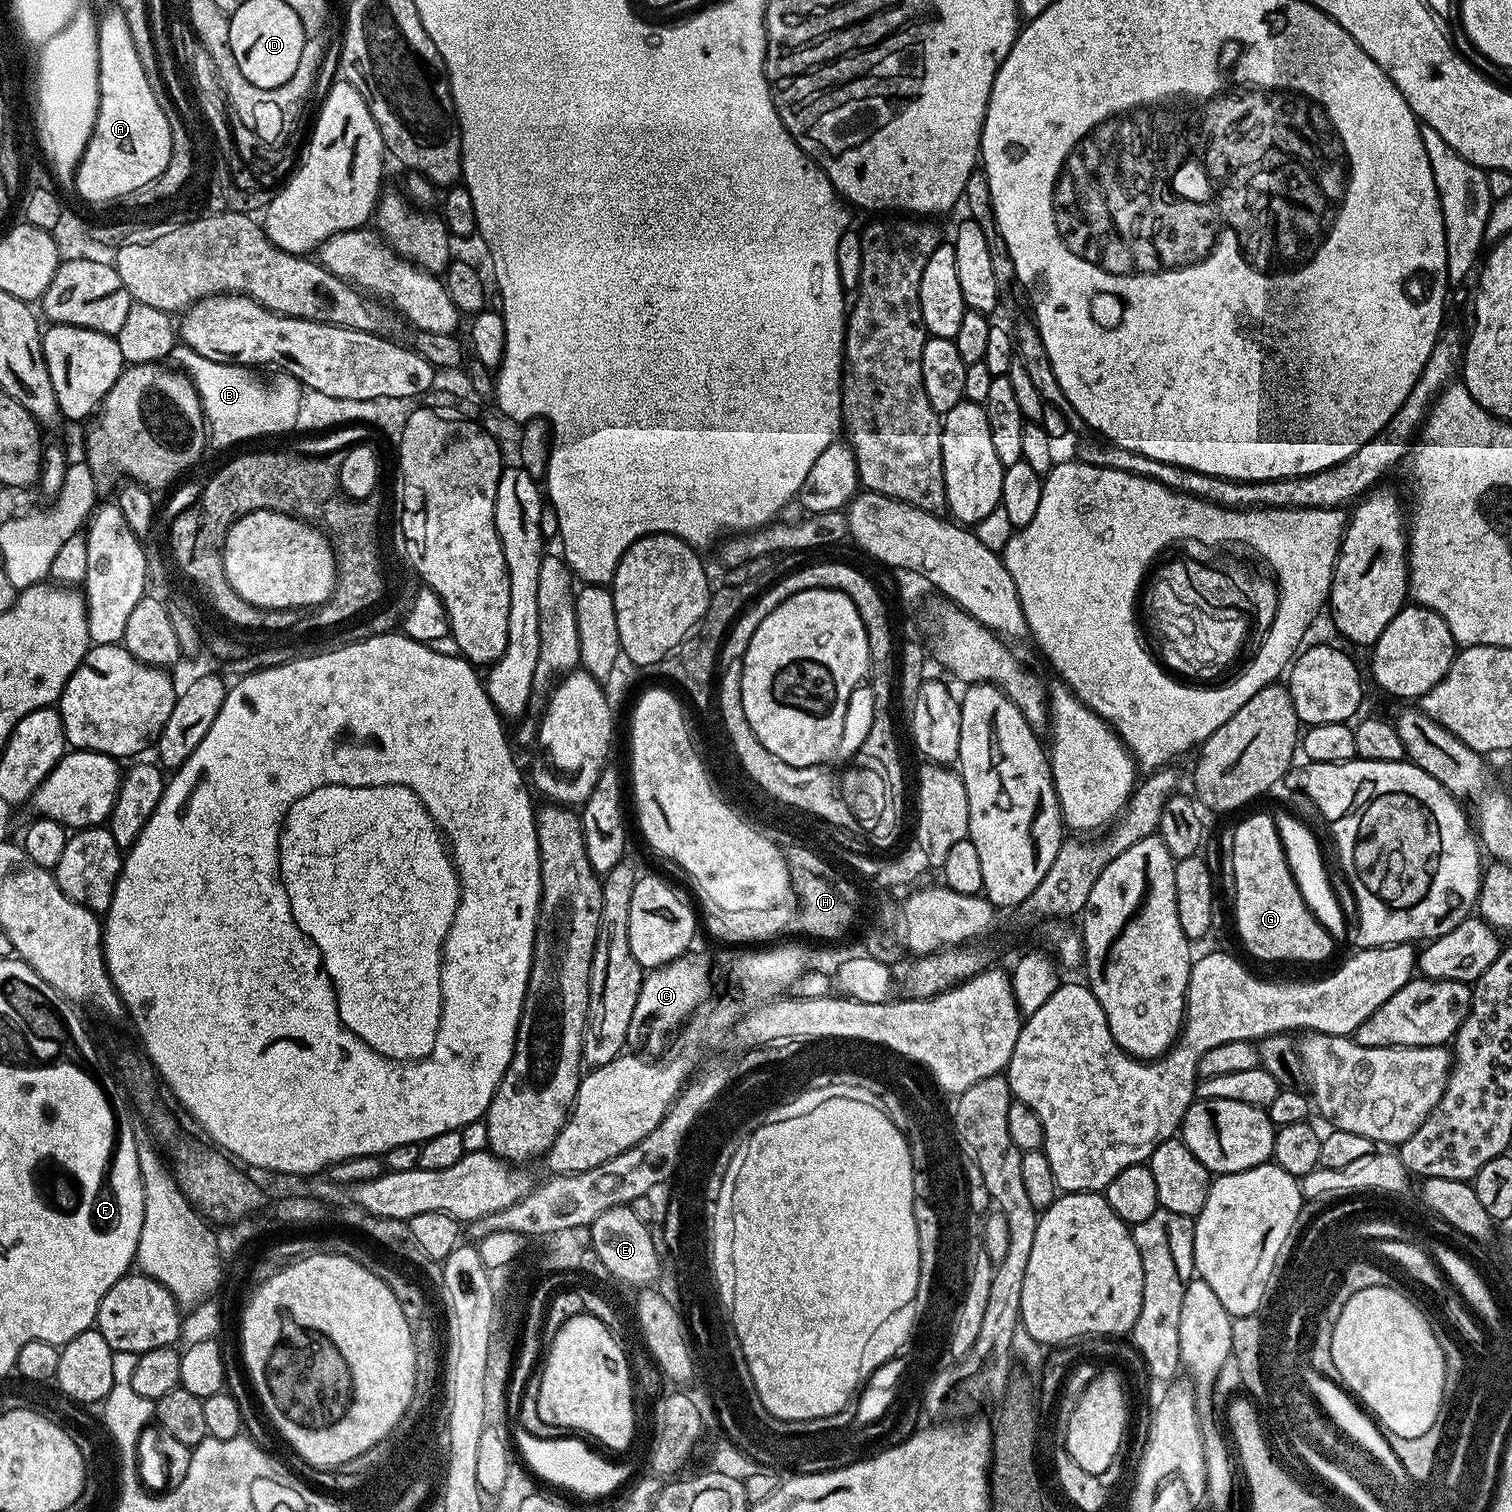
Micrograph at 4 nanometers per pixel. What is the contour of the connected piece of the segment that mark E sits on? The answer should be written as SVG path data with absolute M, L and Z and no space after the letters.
M623 1204L598 1214L598 1218L594 1218L590 1225L590 1248L597 1252L613 1281L621 1280L624 1284L648 1286L648 1278L658 1278L661 1275L660 1256L656 1253L651 1230L644 1225L643 1218L635 1212L636 1210L635 1207Z

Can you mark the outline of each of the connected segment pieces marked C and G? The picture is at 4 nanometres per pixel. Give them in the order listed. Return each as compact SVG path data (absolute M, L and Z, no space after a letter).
M692 955L679 956L674 962L651 969L645 975L638 1006L634 1006L631 1035L635 1039L637 1036L644 1044L660 1044L676 1027L679 1029L693 1013L709 1003L712 980L708 977L708 964L702 957Z
M1256 812L1253 816L1248 816L1232 832L1232 880L1236 883L1236 932L1240 935L1240 940L1244 943L1244 948L1252 956L1257 956L1260 960L1289 960L1292 964L1320 964L1323 960L1328 960L1332 956L1334 941L1332 935L1314 918L1310 906L1302 898L1302 890L1298 890L1298 882L1294 882L1294 874L1290 874L1290 866L1286 862L1286 854L1283 852L1282 842L1279 840L1278 828L1275 825L1275 818L1267 812Z

